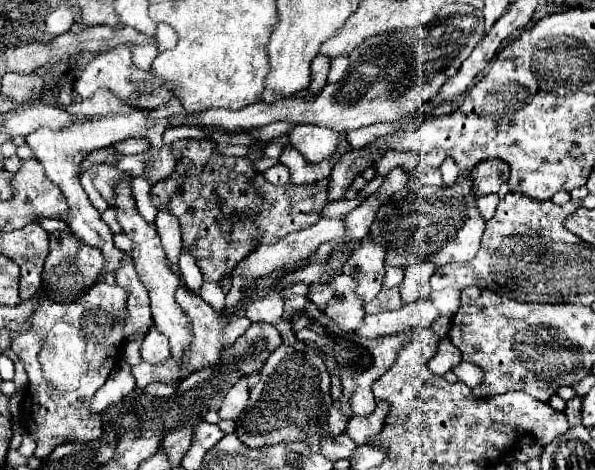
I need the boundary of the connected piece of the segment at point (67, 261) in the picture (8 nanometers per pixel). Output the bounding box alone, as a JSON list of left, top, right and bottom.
[40,232,104,302]

